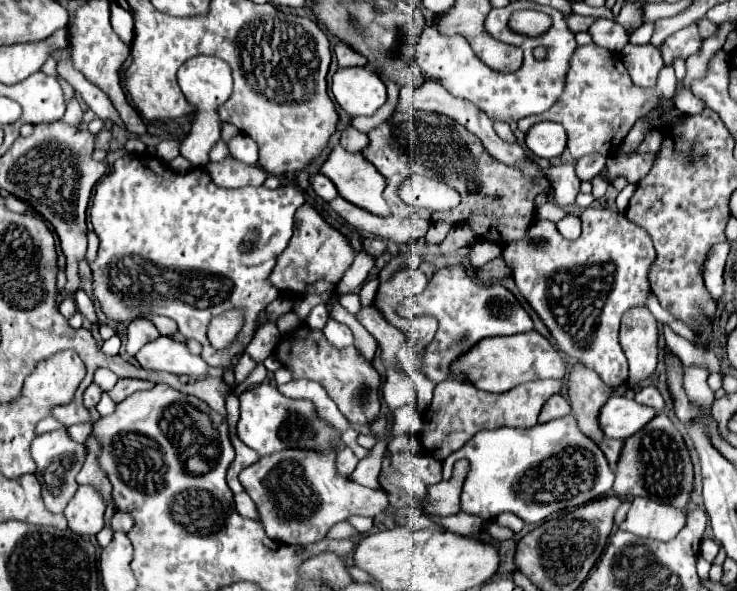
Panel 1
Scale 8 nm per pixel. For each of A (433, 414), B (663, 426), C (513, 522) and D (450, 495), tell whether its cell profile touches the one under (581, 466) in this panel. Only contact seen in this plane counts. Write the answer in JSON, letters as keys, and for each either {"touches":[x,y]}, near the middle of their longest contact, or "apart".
{"A":{"touches":[490,428]},"B":{"touches":[613,481]},"C":{"touches":[513,514]},"D":{"touches":[463,479]}}

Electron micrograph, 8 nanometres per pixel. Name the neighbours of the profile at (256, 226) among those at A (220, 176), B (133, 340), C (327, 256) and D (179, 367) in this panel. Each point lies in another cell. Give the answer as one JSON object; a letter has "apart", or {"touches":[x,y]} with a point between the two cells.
{"A":{"touches":[226,186]},"B":{"touches":[134,318]},"C":{"touches":[283,250]},"D":{"touches":[205,362]}}

